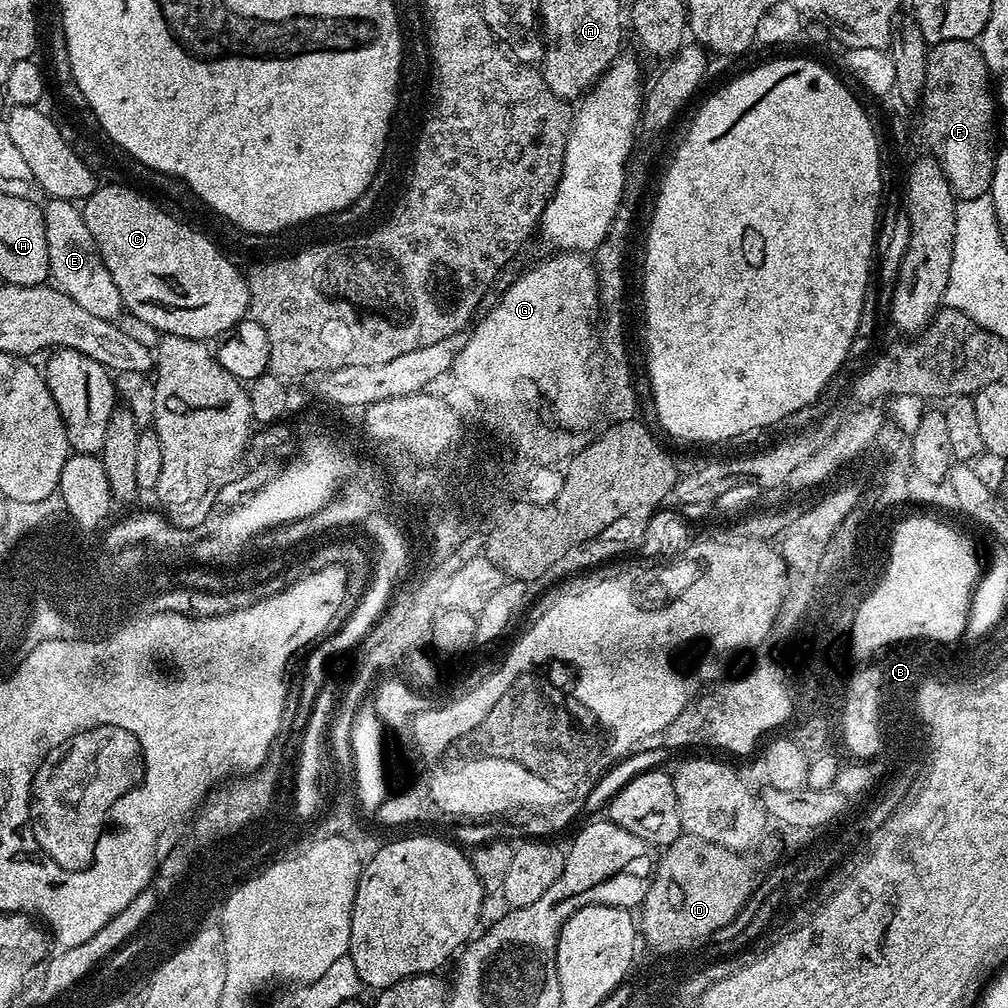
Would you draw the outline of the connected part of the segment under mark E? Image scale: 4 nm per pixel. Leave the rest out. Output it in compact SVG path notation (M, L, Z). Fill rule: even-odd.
M49 199L43 207L46 226L46 244L49 279L53 285L70 296L87 313L106 320L115 321L121 315L124 303L106 270L104 259L96 245L96 239L86 226L81 209L73 202L62 199Z

